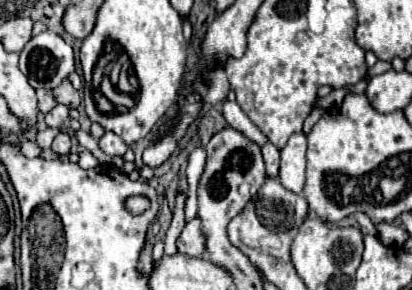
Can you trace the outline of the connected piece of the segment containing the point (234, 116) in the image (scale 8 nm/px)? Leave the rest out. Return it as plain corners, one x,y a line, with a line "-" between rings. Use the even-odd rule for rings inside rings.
226,100
224,106
222,106
222,114
224,114
224,120
226,120
232,128
236,128
236,130
240,130
242,134
246,134
252,142
256,142
256,144
260,144
260,146
264,146
264,144
268,142
268,138
252,124
252,120
244,114
244,110
242,110
236,102

